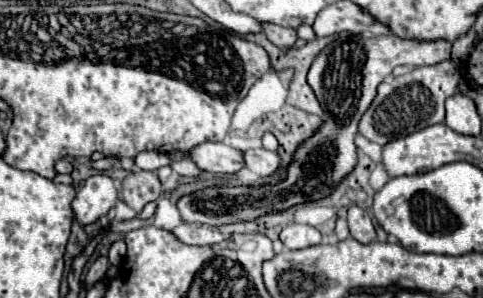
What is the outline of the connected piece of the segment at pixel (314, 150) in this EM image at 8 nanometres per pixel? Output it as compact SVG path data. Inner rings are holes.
M361 35L337 37L329 43L313 61L307 81L315 91L321 107L325 109L323 127L317 135L307 139L297 153L293 163L287 167L287 177L279 185L265 187L211 187L191 197L181 197L181 217L185 221L205 223L219 227L225 223L237 223L261 217L265 213L283 211L291 205L317 201L333 193L341 179L353 171L357 163L357 147L353 143L359 119L371 105L377 95L379 83L391 75L397 65L435 65L451 59L451 45L445 39L437 41L417 41L417 39L399 39L397 35L383 35L365 39Z

